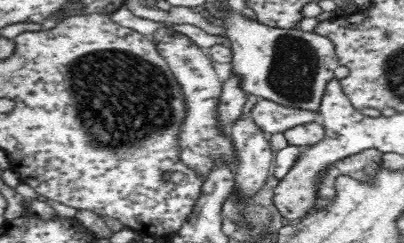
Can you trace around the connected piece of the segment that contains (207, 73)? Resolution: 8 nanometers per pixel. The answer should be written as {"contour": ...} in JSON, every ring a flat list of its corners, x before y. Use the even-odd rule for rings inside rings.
{"contour":[[166,28,157,32,155,36,158,37,156,50,166,60,169,71,176,76,186,104,186,115,180,121,177,134,180,162,190,170,194,170,196,176,200,176,202,183,216,165,226,165,234,172,238,156,232,144,231,131,229,128,224,128,219,120,218,106,223,84,218,80,218,75,212,66,212,59,206,50,181,32]]}

